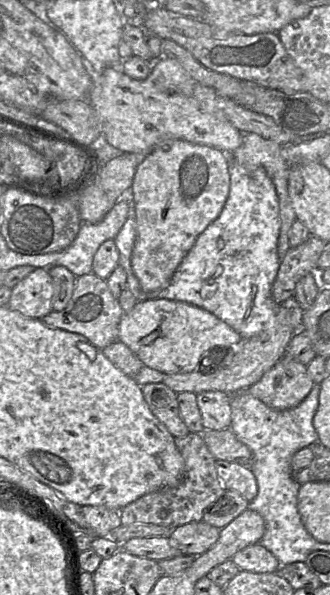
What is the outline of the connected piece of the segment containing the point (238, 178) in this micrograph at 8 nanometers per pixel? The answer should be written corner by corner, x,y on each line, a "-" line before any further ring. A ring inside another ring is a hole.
229,157
230,190
219,217
202,232
184,257
169,285
159,291
144,293
137,277
127,272
129,289
138,300
147,298
182,301
202,308
229,325
243,339
249,339
274,321
277,305
271,296
281,259
277,246
280,232
279,201
275,186
263,167
247,170

